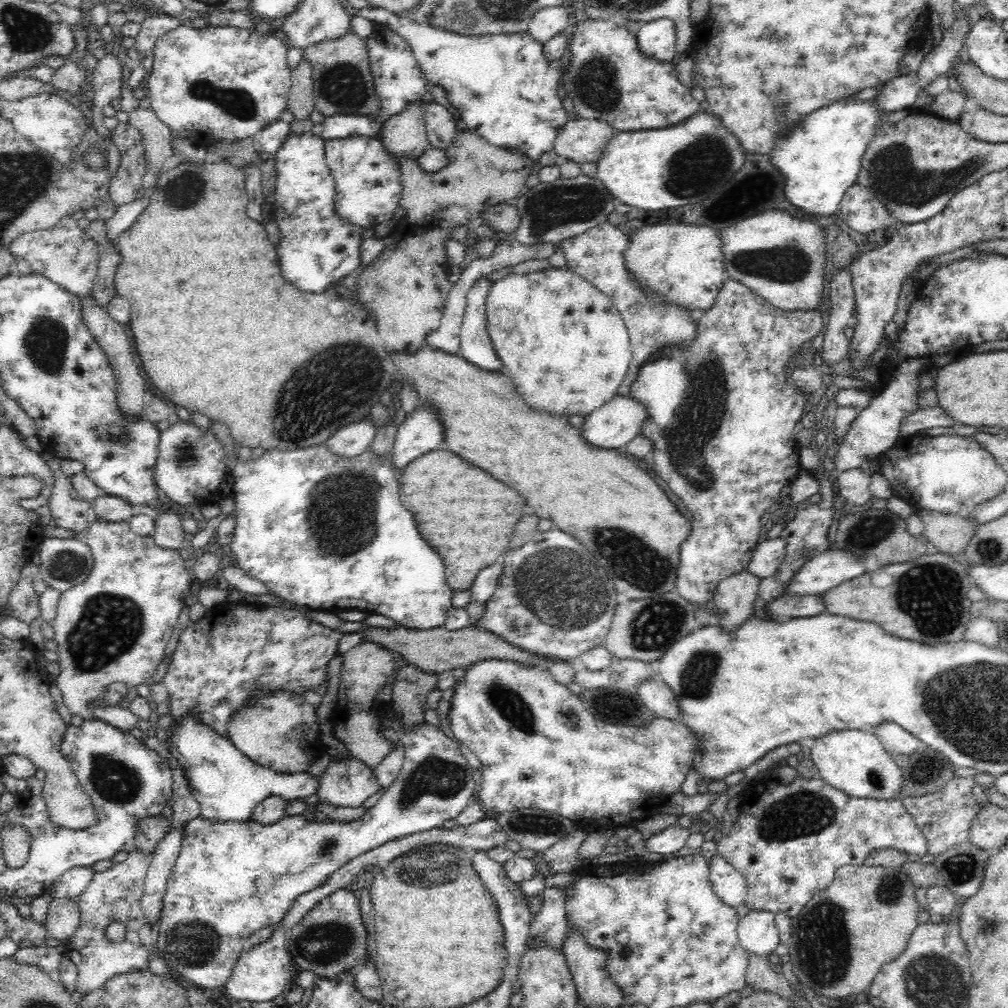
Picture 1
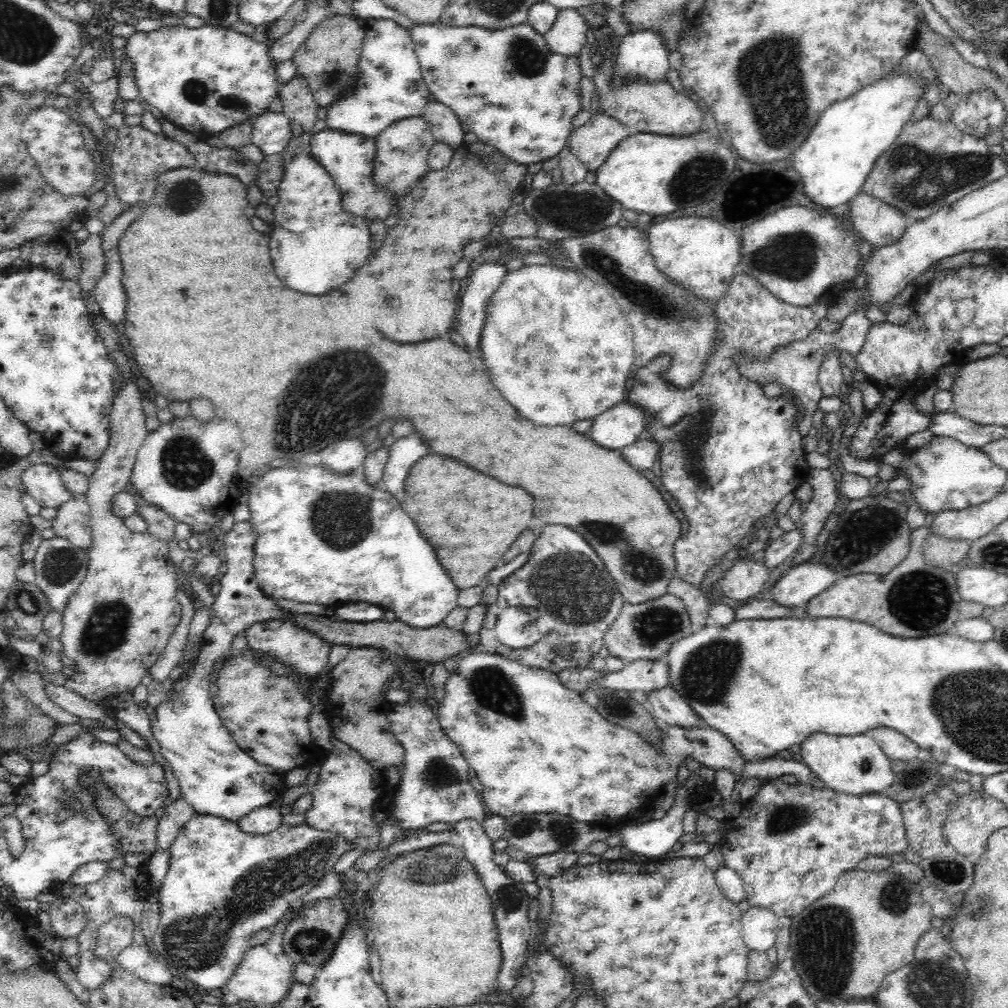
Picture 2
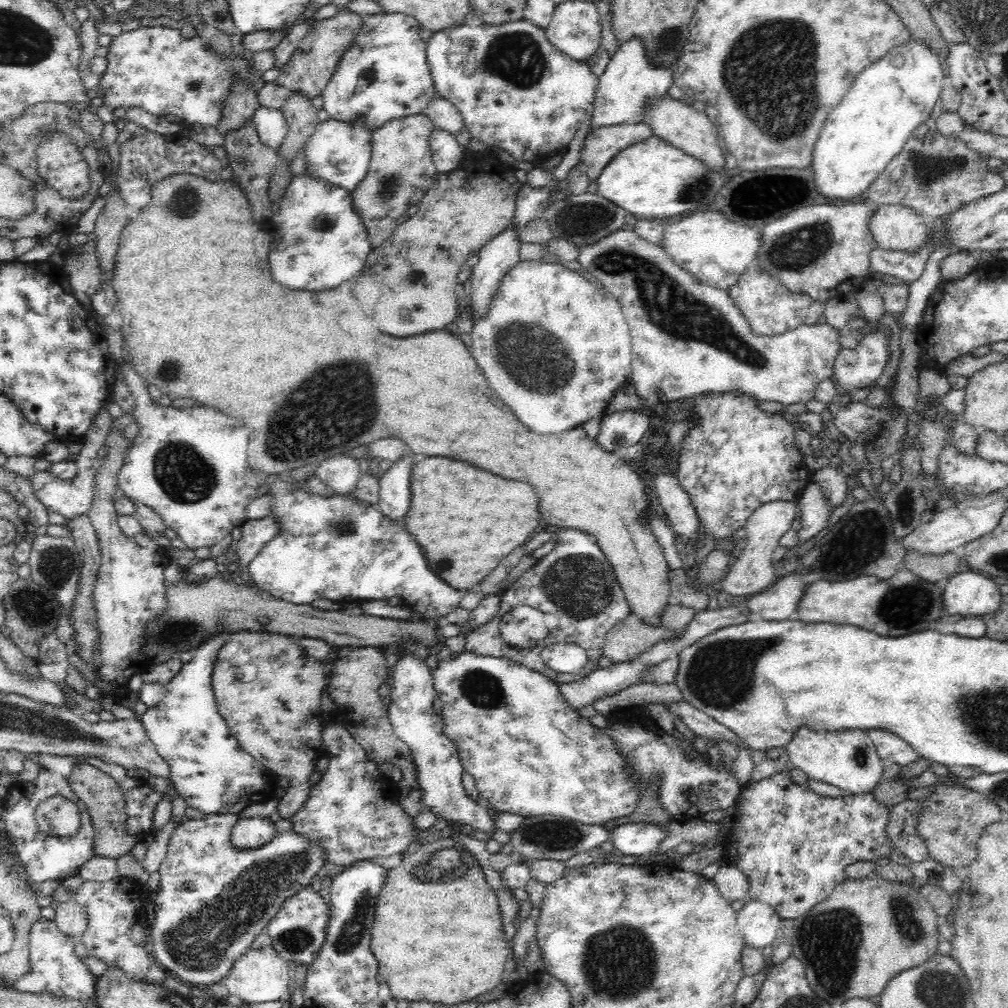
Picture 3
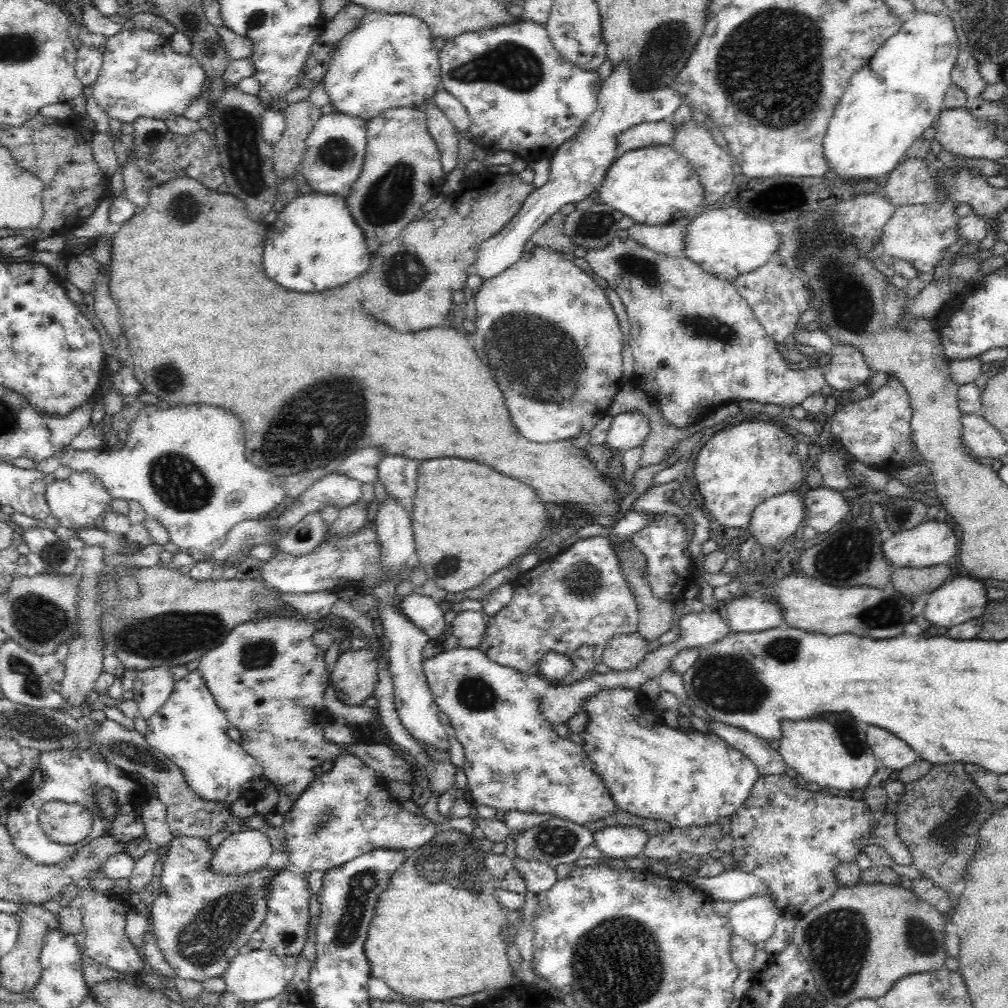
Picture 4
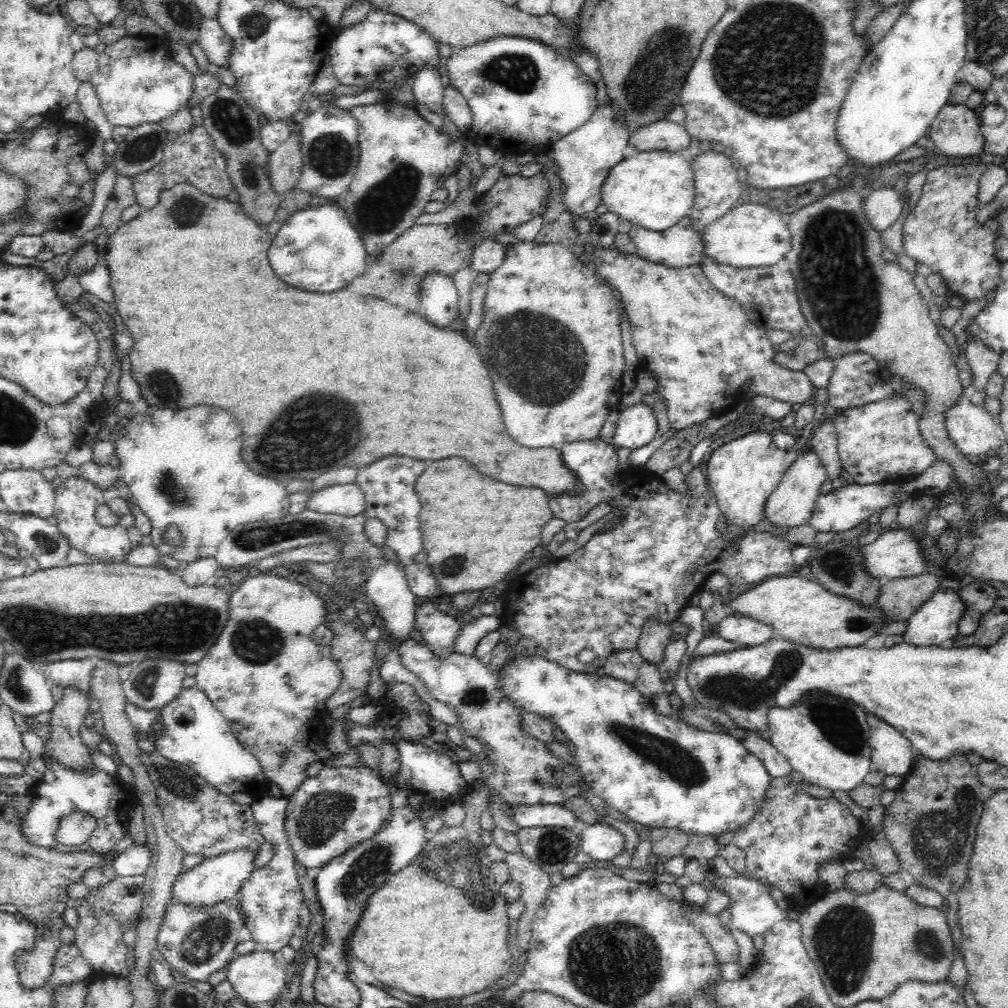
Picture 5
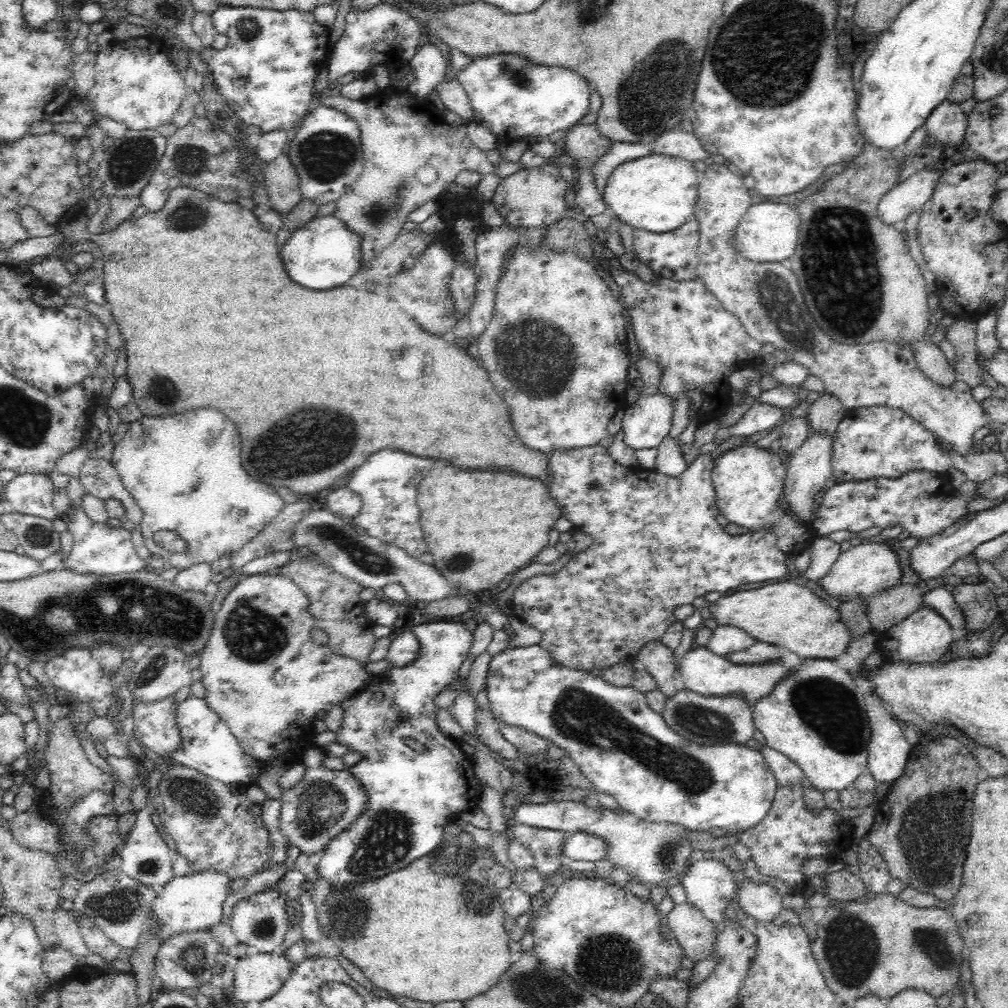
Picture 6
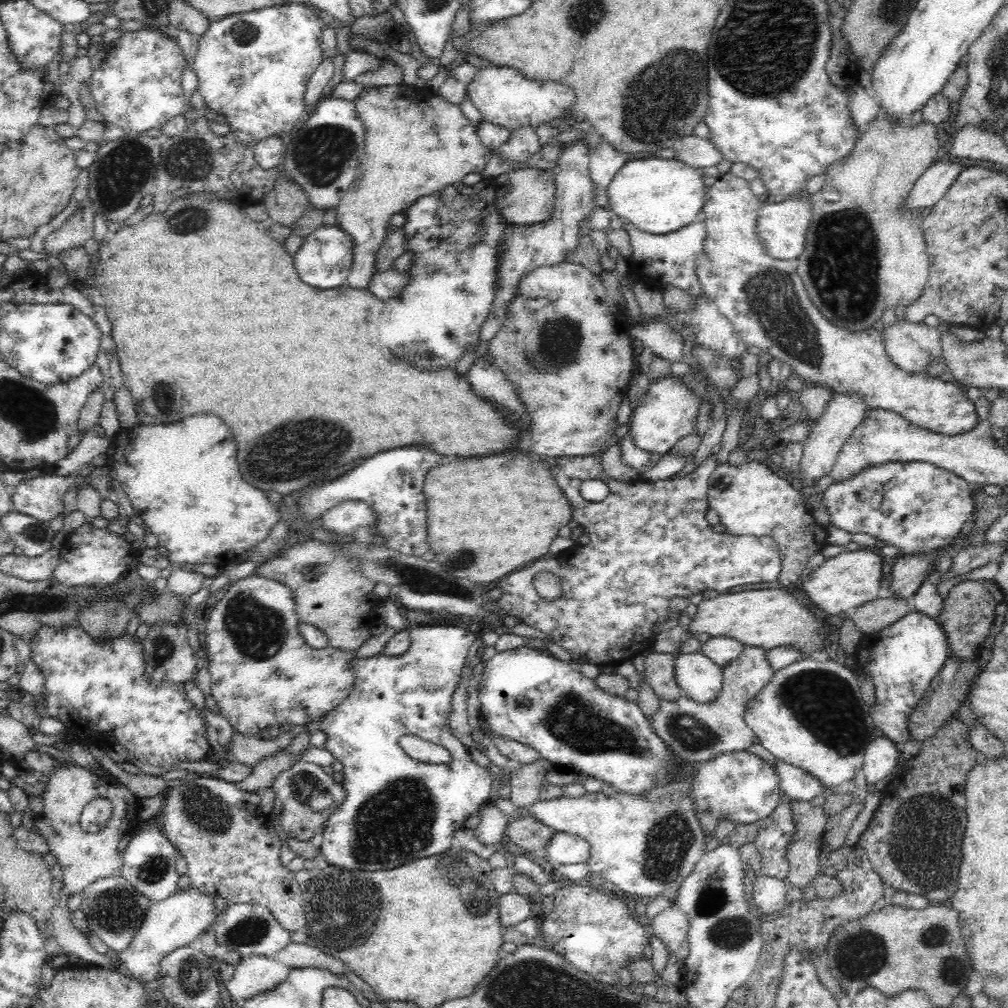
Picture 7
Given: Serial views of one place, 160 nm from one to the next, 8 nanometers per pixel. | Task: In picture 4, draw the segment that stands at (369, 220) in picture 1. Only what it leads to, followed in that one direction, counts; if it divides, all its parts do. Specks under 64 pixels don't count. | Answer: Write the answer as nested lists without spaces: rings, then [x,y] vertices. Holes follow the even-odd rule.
[[[333,111],[322,113],[310,130],[300,164],[307,190],[326,195],[348,196],[362,168],[366,148],[366,121],[363,118]]]

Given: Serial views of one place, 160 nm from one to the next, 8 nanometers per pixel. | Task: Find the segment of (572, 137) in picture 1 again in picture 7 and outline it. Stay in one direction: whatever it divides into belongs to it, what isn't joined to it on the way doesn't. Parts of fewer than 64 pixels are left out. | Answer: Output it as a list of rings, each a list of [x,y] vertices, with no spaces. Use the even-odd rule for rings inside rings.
[[[695,134],[682,140],[682,148],[678,148],[676,156],[679,161],[698,167],[701,171],[716,166],[723,159],[722,153],[711,140]]]

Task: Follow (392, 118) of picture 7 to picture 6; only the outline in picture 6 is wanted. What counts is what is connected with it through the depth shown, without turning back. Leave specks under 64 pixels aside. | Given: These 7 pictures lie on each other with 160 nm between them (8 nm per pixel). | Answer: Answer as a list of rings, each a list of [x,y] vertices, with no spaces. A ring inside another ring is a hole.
[[[388,86],[366,101],[349,100],[337,93],[330,93],[327,97],[326,92],[324,97],[323,94],[319,97],[322,105],[349,114],[359,124],[363,169],[346,192],[335,200],[333,215],[360,235],[362,264],[376,258],[397,238],[412,210],[445,194],[463,170],[485,175],[495,169],[499,177],[504,178],[524,169],[522,162],[508,160],[501,160],[495,168],[488,160],[487,152],[471,141],[467,135],[468,125],[460,116],[449,108],[437,109],[426,98],[414,98],[399,87]],[[424,164],[430,164],[437,170],[436,180],[427,186],[416,179],[416,170]]]

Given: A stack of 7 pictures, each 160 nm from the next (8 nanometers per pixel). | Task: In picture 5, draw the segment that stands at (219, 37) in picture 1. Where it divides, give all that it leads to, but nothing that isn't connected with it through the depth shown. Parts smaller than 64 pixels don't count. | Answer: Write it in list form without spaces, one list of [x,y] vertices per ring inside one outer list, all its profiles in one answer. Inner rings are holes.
[[[125,35],[107,45],[98,56],[98,68],[89,83],[99,99],[102,112],[113,126],[136,128],[159,123],[178,112],[191,98],[193,76],[168,55],[161,40],[143,40],[140,35]]]

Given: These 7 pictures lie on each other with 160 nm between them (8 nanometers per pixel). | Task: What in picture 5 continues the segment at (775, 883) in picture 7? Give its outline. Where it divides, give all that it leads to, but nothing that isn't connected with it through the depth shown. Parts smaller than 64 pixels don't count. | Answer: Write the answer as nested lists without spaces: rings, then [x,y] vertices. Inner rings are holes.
[[[714,869],[710,870],[707,878],[717,889],[721,889],[728,894],[730,898],[729,909],[732,912],[732,928],[740,930],[750,937],[764,935],[764,932],[767,932],[774,924],[788,917],[795,916],[791,912],[782,911],[776,900],[774,900],[770,894],[769,885],[761,882],[759,879],[754,879],[747,875],[727,878],[717,873]]]

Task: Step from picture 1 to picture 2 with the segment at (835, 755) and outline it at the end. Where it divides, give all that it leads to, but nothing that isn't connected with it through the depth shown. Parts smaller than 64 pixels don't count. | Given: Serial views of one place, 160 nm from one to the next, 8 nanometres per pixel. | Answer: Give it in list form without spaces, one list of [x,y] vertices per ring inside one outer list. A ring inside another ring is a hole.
[[[824,733],[810,734],[799,744],[802,762],[824,782],[826,788],[852,796],[881,793],[890,787],[894,772],[890,769],[890,759],[866,734],[836,736]]]

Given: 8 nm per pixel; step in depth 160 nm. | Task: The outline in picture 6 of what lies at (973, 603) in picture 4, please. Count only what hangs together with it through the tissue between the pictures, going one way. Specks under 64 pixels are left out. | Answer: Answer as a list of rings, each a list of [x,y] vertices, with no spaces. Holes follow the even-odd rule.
[[[922,606],[904,620],[892,626],[892,628],[877,633],[874,650],[882,653],[882,657],[884,657],[883,664],[932,664],[938,663],[938,660],[946,654],[953,641],[953,629],[944,620],[944,617],[940,617],[932,608]]]

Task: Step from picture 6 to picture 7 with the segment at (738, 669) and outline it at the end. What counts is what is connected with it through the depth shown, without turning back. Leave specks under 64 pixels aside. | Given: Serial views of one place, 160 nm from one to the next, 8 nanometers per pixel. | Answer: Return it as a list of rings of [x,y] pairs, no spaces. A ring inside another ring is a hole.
[[[701,651],[675,653],[676,683],[688,699],[698,704],[711,703],[720,694],[723,685],[722,669]]]

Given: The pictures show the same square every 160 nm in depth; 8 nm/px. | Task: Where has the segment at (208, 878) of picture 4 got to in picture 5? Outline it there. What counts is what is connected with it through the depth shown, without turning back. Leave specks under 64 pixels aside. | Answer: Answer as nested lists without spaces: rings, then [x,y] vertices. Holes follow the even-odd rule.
[[[170,901],[166,905],[164,924],[158,934],[157,951],[162,955],[161,962],[168,964],[171,970],[176,970],[191,982],[208,981],[214,972],[234,957],[239,932],[244,930],[243,919],[238,905],[231,908],[224,902],[207,907],[194,907]]]

